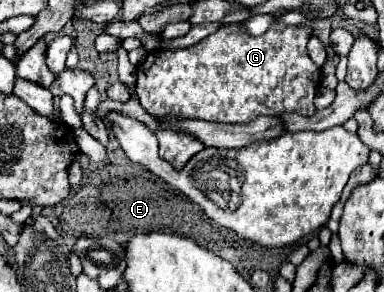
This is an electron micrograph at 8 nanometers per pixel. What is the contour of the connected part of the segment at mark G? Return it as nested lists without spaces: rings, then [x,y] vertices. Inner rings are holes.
[[[274,22],[262,36],[250,36],[236,26],[222,26],[218,32],[206,36],[190,48],[160,50],[148,54],[142,66],[136,68],[138,100],[154,116],[194,118],[226,124],[244,124],[260,114],[274,116],[274,112],[296,112],[302,116],[312,116],[316,112],[312,102],[320,82],[320,68],[308,56],[307,43],[311,36],[312,30],[305,24],[289,26]]]

